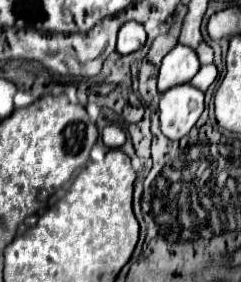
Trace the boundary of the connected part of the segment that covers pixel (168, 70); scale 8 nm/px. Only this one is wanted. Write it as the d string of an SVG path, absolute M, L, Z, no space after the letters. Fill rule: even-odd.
M176 45L162 61L158 73L158 91L164 93L172 85L188 83L200 69L200 61L194 51L186 49L184 45Z

